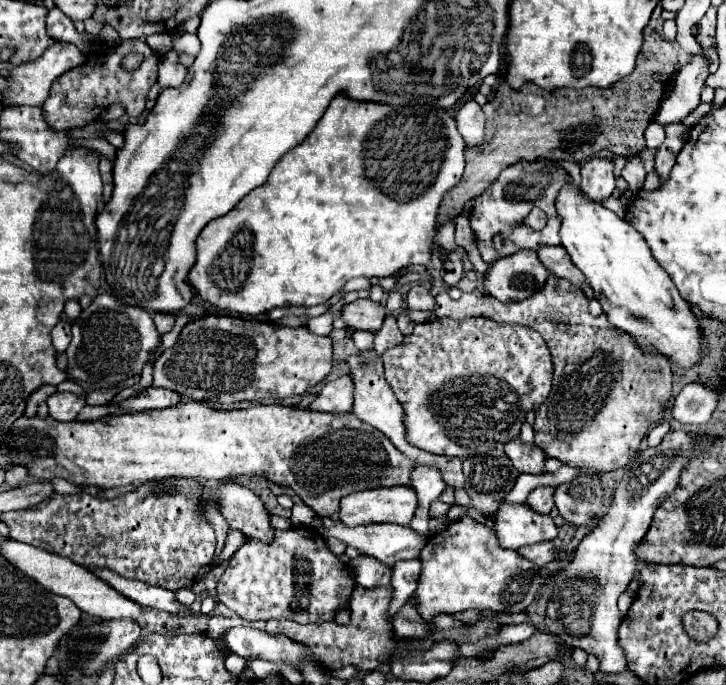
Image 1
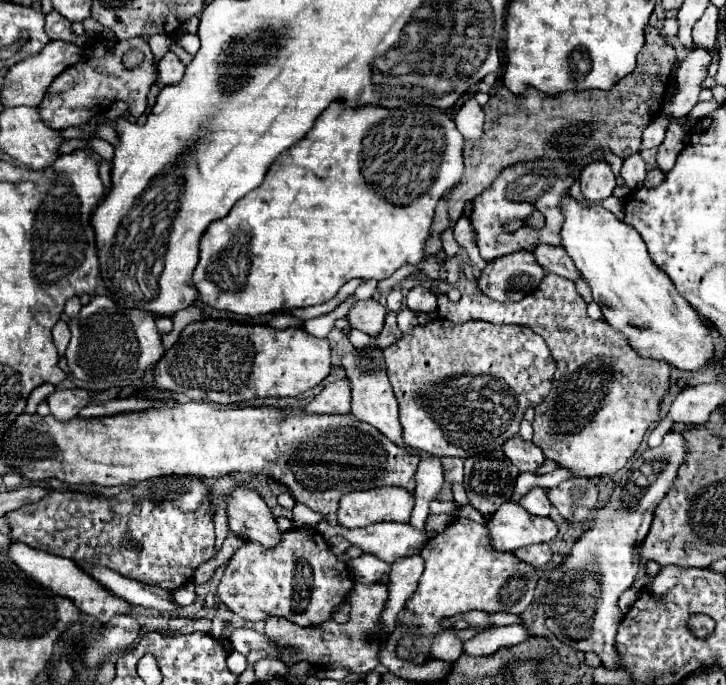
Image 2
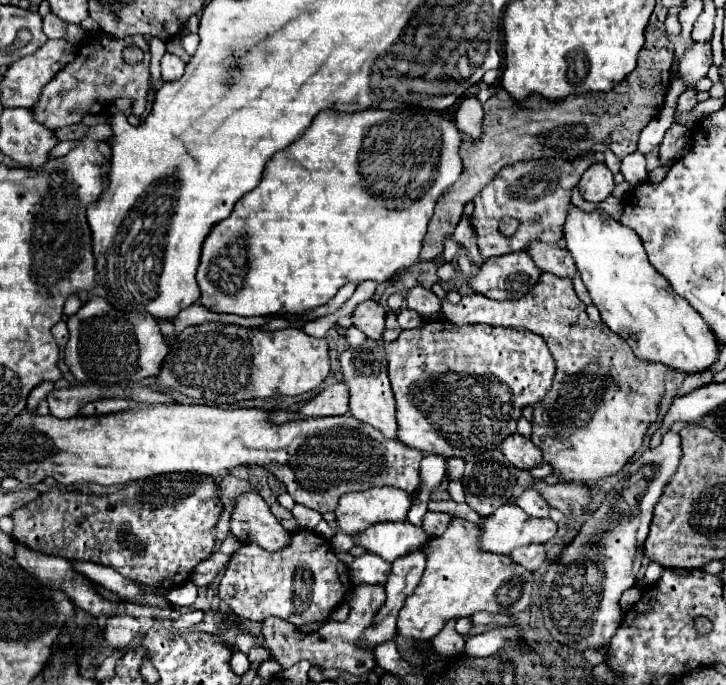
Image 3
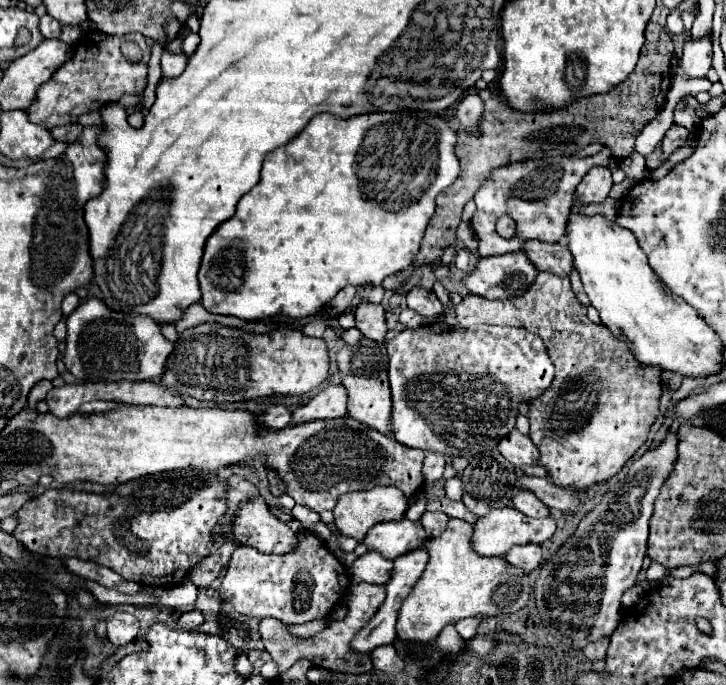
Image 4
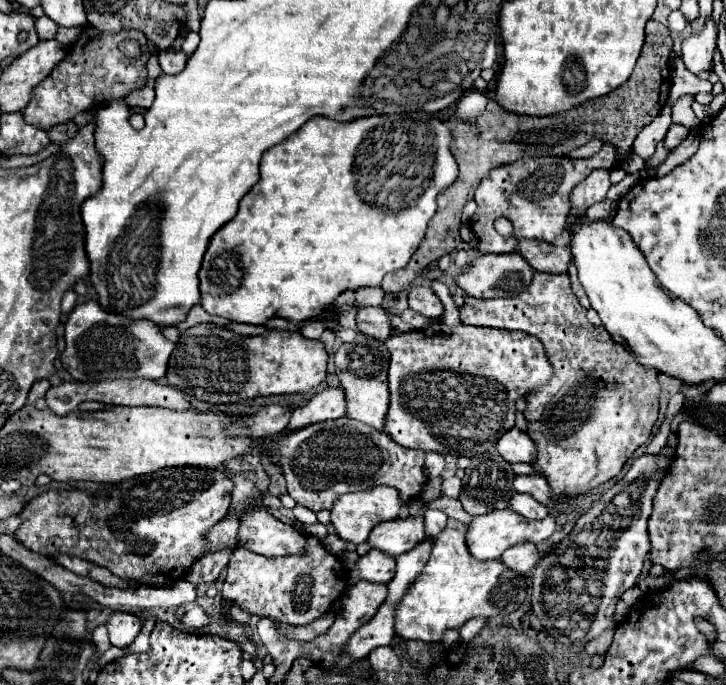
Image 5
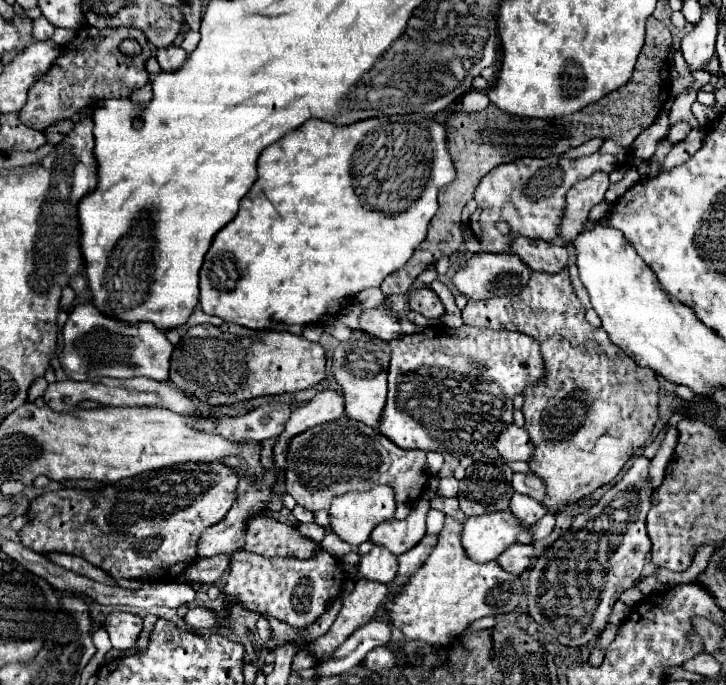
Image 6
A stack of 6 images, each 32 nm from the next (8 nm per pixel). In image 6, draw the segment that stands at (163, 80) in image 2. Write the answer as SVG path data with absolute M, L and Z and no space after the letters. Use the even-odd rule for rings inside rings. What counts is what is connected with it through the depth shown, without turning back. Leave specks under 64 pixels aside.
M170 46L170 48L160 48L156 52L156 58L158 58L158 64L164 72L174 72L174 70L180 70L184 60L186 60L186 52L182 48L176 48L176 46Z

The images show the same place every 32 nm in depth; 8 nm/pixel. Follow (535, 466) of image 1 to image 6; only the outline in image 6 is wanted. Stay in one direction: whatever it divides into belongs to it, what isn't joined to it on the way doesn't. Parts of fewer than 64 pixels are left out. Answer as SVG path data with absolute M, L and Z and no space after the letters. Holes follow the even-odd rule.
M516 424L508 426L496 440L496 450L506 462L528 462L534 456L534 444L530 442L530 436L524 428L518 428Z

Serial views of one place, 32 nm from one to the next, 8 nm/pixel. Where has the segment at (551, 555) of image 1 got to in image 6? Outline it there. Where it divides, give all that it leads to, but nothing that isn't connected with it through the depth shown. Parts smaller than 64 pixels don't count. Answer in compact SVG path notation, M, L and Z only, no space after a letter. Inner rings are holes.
M514 544L498 556L498 562L504 566L504 570L520 576L536 562L534 546L532 544Z

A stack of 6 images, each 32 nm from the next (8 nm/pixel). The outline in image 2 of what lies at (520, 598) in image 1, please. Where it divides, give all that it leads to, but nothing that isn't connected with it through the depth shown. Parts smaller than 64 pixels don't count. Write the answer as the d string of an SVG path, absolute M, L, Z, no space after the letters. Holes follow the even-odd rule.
M456 518L444 532L432 536L422 548L422 558L424 572L418 590L400 614L400 622L412 626L420 636L438 634L442 630L440 618L450 618L468 610L522 614L532 604L538 586L536 568L516 560L514 552L488 548L488 528L470 518Z

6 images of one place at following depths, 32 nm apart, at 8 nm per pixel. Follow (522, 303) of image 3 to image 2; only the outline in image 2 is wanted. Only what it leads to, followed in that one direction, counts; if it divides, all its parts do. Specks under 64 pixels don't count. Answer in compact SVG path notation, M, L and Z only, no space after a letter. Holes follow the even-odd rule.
M546 274L536 292L528 294L520 302L498 302L484 294L462 294L458 302L452 302L446 294L438 294L438 316L448 318L456 324L466 320L488 320L494 324L520 324L538 332L556 362L556 374L552 390L542 404L538 404L534 426L534 444L542 448L544 456L558 462L564 468L570 468L574 476L600 478L604 474L614 474L630 456L638 450L648 432L650 424L660 420L660 404L670 392L670 366L664 360L642 358L626 338L616 340L616 330L608 326L604 318L592 320L586 312L586 302L578 294L576 286L570 280L564 280L556 274Z

